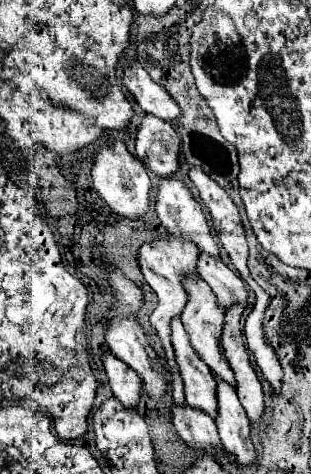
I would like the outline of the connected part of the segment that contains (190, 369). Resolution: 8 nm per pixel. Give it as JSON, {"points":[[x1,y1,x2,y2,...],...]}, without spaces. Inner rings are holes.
{"points":[[179,318,171,322,171,330,171,342,175,348,175,360,181,368,187,404,217,420,217,382,213,382,211,370,199,360,199,356,191,348,187,332]]}

